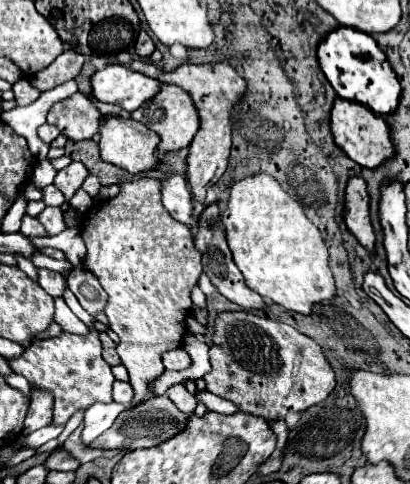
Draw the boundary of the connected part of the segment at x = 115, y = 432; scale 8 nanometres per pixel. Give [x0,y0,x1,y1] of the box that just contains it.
[91,395,187,449]

